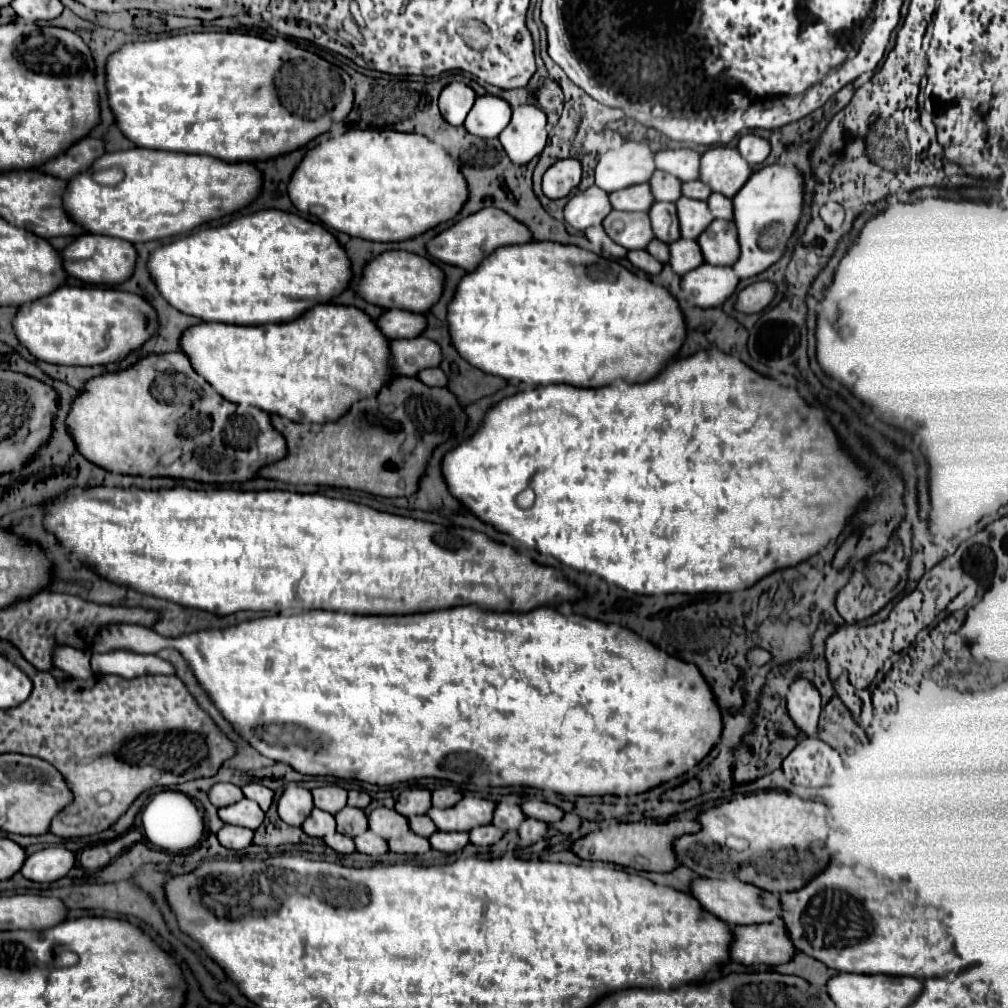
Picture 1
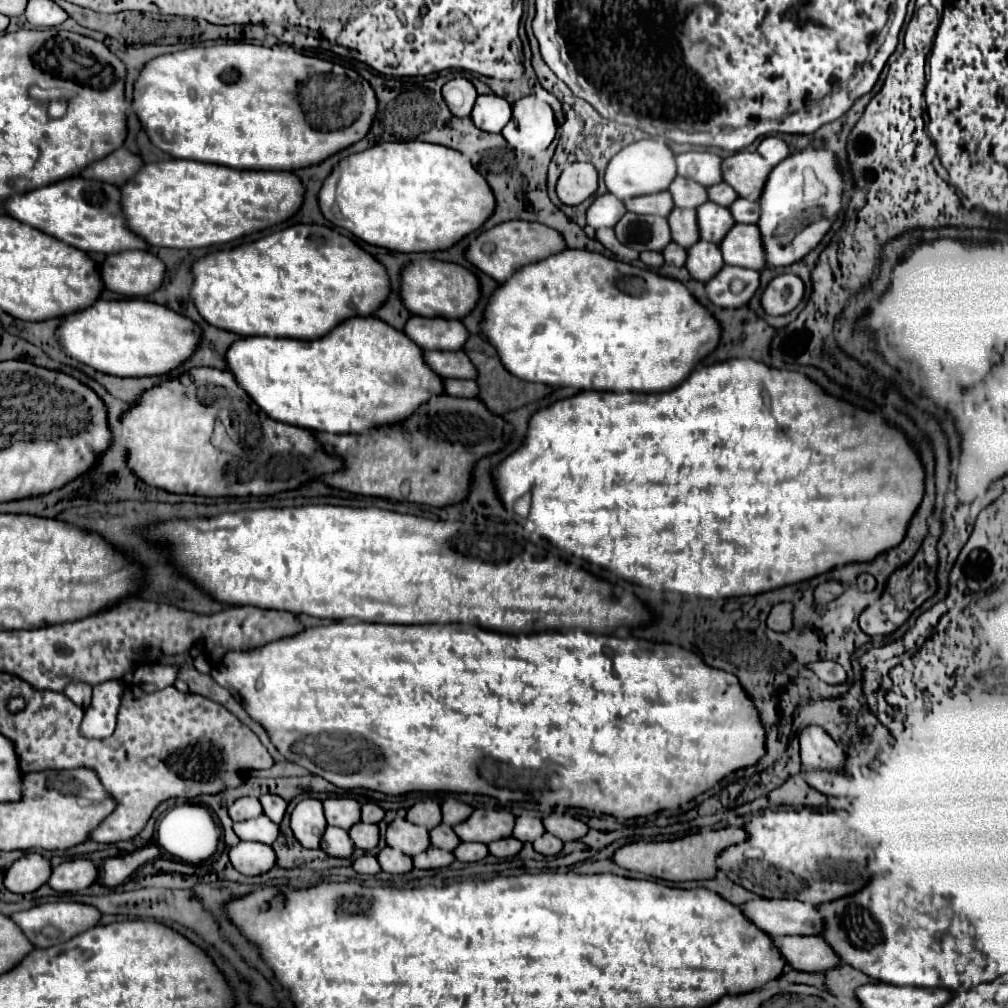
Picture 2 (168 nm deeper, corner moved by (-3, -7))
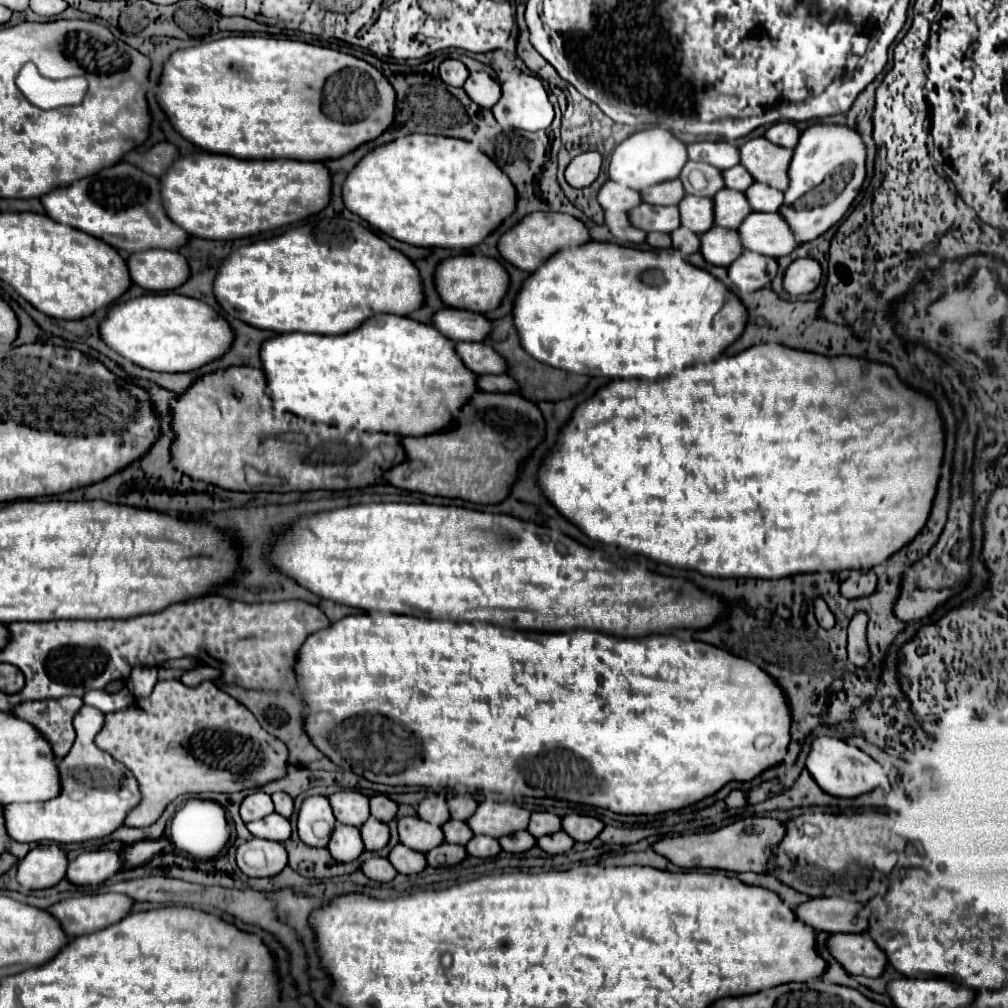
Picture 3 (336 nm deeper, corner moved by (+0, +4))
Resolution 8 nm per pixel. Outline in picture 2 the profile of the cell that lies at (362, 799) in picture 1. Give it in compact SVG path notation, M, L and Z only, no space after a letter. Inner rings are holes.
M368 802L362 806L362 822L378 824L382 818L384 818L384 810L380 806L376 806L374 802Z

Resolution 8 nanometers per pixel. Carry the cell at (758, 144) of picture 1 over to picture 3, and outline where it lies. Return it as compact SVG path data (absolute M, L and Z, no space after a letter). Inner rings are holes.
M775 123L765 131L765 137L779 147L793 149L795 141L799 139L799 131L793 123Z

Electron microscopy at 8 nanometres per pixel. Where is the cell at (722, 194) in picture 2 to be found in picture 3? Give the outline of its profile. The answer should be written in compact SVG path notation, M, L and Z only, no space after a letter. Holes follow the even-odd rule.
M735 165L727 171L721 173L723 175L723 181L725 181L725 187L727 189L735 189L735 191L745 191L753 181L751 181L751 175L747 171L741 169L741 165Z

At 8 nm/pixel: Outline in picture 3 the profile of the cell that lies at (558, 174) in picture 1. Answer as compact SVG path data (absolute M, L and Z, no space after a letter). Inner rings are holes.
M587 151L571 159L565 169L565 179L571 187L589 187L601 169L603 157L597 151Z

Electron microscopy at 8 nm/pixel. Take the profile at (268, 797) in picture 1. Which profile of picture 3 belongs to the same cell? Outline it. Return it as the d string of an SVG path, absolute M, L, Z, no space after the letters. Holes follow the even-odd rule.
M273 793L271 799L273 799L273 805L275 805L275 811L289 819L291 813L293 813L293 799L287 793Z

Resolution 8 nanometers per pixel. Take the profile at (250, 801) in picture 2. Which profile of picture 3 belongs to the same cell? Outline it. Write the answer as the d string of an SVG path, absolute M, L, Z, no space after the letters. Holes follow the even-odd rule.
M255 791L251 795L247 795L243 801L241 801L241 819L247 823L247 821L255 821L255 819L261 819L269 813L273 813L273 801L267 793L263 791Z

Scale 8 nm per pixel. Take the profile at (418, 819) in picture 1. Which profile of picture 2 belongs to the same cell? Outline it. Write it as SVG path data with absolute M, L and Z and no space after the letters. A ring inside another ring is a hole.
M440 824L440 826L432 828L430 830L430 840L432 840L432 846L442 848L442 850L454 850L460 844L460 838L456 836L456 832L446 824Z

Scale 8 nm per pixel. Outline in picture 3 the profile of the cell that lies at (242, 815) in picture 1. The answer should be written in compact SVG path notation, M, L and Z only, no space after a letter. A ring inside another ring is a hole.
M271 813L263 819L251 821L247 823L247 829L255 835L255 837L265 837L271 841L279 841L283 843L289 835L291 835L291 825L285 817L281 817L279 813Z

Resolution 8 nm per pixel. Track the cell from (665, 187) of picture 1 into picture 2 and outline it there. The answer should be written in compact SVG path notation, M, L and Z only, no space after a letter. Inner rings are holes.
M682 176L674 178L674 182L670 184L670 192L672 192L674 204L678 208L698 208L700 204L708 202L706 186L694 182L694 180L686 180Z

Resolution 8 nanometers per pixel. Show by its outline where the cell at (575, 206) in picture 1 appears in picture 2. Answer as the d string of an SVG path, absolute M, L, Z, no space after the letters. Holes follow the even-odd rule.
M608 192L604 196L598 196L592 202L592 206L588 208L588 214L586 214L586 222L592 228L606 228L610 224L616 224L624 214L626 214L624 202Z

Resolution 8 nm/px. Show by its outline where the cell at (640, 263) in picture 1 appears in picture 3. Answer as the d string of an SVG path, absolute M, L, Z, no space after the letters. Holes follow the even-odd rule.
M649 233L647 243L655 249L669 249L671 247L671 239L667 233Z

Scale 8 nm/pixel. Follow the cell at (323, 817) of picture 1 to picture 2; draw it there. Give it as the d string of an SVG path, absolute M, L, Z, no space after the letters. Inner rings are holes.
M334 826L326 828L322 842L320 842L320 848L328 856L334 856L334 858L350 858L354 852L354 844L352 844L348 832L342 828L334 828Z

